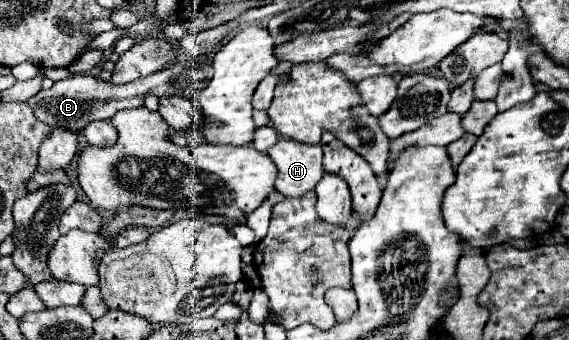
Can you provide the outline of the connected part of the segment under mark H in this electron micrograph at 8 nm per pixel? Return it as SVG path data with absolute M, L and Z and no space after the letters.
M279 140L267 150L267 156L277 166L275 190L285 198L297 198L311 192L325 174L321 166L321 146L301 144L295 140Z

